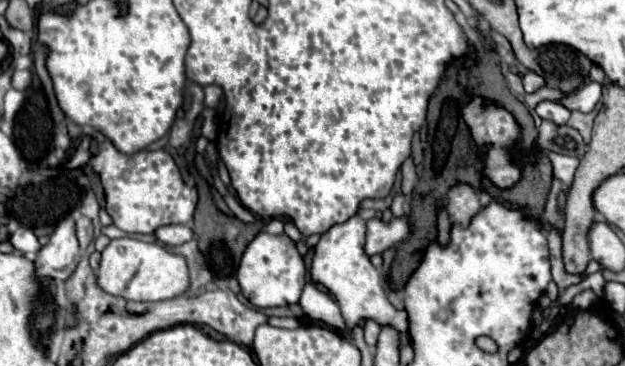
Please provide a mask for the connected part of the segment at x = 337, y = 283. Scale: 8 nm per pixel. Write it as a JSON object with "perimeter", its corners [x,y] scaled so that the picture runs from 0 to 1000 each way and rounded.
{"perimeter":[[[573,587],[560,593],[554,609],[528,620],[509,658],[502,680],[499,713],[499,773],[515,773],[534,811],[544,822],[547,861],[554,872],[557,899],[563,899],[579,872],[598,872],[608,888],[634,893],[637,904],[653,904],[650,893],[650,850],[630,844],[624,833],[608,746],[592,719],[589,697],[582,691],[582,642],[586,642],[586,604]]]}

